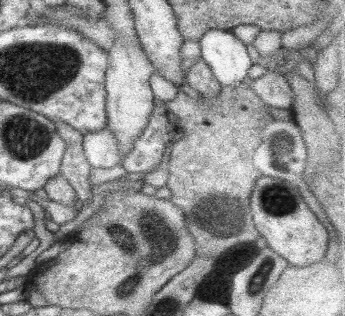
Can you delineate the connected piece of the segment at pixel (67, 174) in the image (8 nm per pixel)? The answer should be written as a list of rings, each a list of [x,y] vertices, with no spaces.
[[[57,118],[52,121],[57,133],[66,143],[59,172],[75,191],[76,199],[86,205],[92,196],[88,181],[91,166],[87,163],[82,150],[81,138],[83,135]]]

